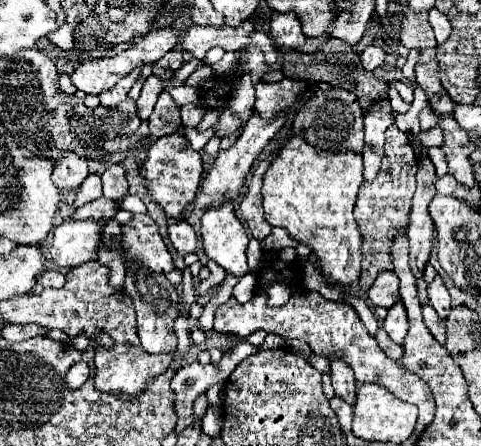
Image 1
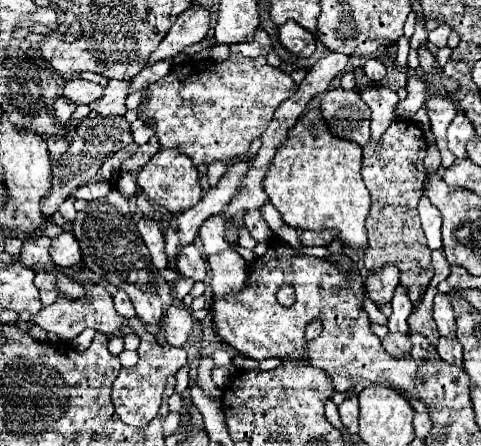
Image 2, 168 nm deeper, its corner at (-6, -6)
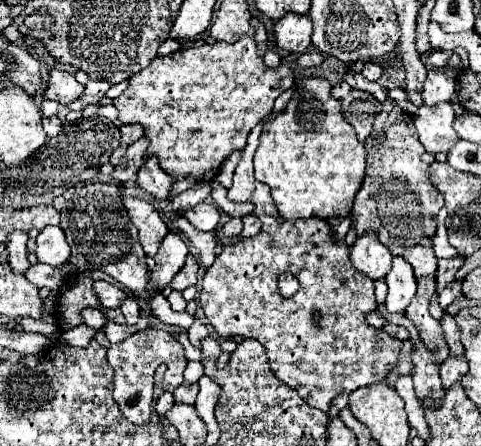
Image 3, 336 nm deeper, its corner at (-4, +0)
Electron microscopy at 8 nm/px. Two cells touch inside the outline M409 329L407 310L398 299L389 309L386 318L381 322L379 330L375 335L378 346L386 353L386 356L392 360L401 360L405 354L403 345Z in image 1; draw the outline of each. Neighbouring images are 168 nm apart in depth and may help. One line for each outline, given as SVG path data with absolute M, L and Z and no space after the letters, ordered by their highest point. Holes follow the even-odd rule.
M398 299L388 309L387 316L381 322L381 325L393 342L403 344L409 329L409 321L407 318L407 310L401 299Z
M382 325L376 332L375 340L378 341L378 346L382 348L382 351L386 353L386 356L388 356L388 358L392 360L401 360L404 356L405 346L403 344L396 344L396 342L393 342Z

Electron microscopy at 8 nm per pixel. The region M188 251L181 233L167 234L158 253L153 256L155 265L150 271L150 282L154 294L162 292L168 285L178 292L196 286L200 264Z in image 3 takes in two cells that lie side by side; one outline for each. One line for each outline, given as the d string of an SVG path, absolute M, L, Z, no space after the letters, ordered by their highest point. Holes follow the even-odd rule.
M168 233L156 256L155 265L150 271L150 282L153 293L162 292L184 267L189 248L180 234Z
M189 253L188 257L186 257L184 267L179 270L178 274L176 274L172 282L170 282L170 288L174 291L183 292L189 286L196 286L199 266L200 264L197 263L196 257Z

